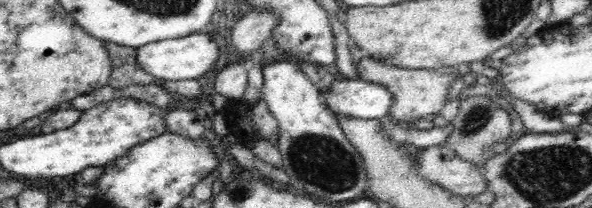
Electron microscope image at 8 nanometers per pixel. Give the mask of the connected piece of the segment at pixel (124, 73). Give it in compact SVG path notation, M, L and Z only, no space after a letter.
M106 43L106 46L112 66L108 85L122 90L123 87L127 87L131 83L135 83L135 85L159 83L159 79L139 67L136 57L137 47L123 47L122 45L115 45L115 43Z

